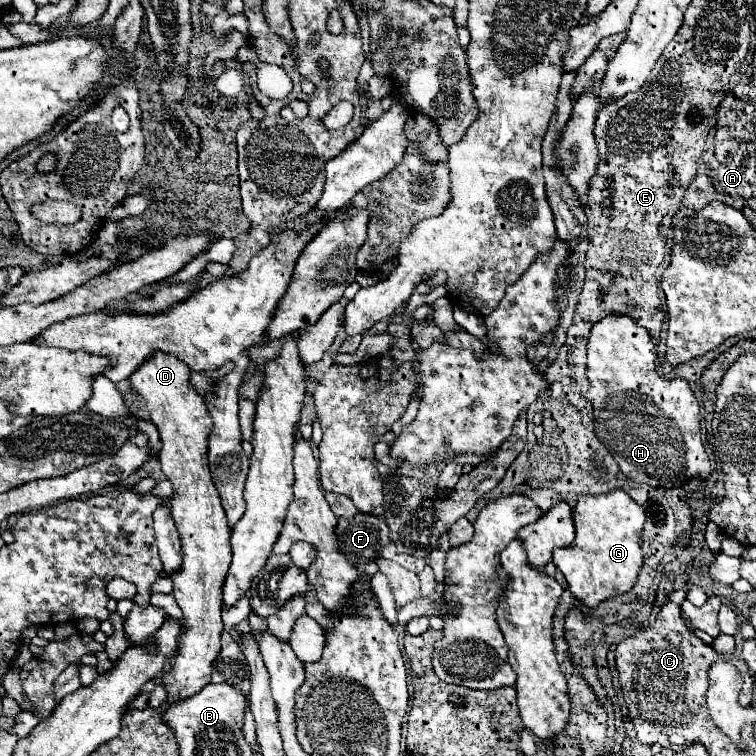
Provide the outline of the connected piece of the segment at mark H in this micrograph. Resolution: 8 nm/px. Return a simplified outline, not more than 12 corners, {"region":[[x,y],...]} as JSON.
{"region":[[630,315],[592,325],[586,399],[628,479],[710,475],[698,401]]}

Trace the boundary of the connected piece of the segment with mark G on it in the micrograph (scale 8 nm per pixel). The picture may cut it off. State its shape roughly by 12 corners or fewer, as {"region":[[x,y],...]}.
{"region":[[622,489],[580,495],[576,539],[554,551],[586,607],[642,567],[644,509]]}

